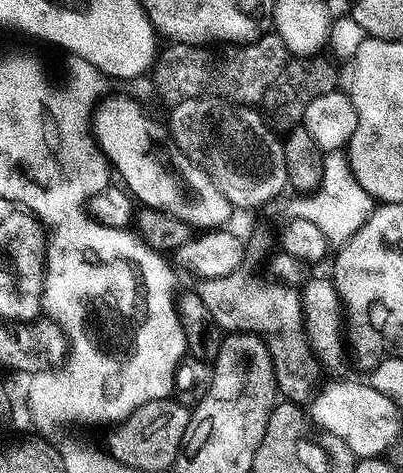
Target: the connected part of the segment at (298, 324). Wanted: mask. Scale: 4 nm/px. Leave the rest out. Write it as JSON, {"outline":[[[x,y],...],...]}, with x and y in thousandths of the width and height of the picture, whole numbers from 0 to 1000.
{"outline":[[[581,577],[538,590],[521,590],[506,600],[504,622],[516,634],[524,674],[551,702],[618,700],[658,719],[672,746],[672,772],[682,789],[687,822],[700,846],[739,856],[764,854],[772,837],[789,825],[787,799],[801,793],[801,778],[777,753],[777,738],[757,710],[757,670],[747,643],[747,617],[727,607],[648,607],[648,590],[638,581]]]}

